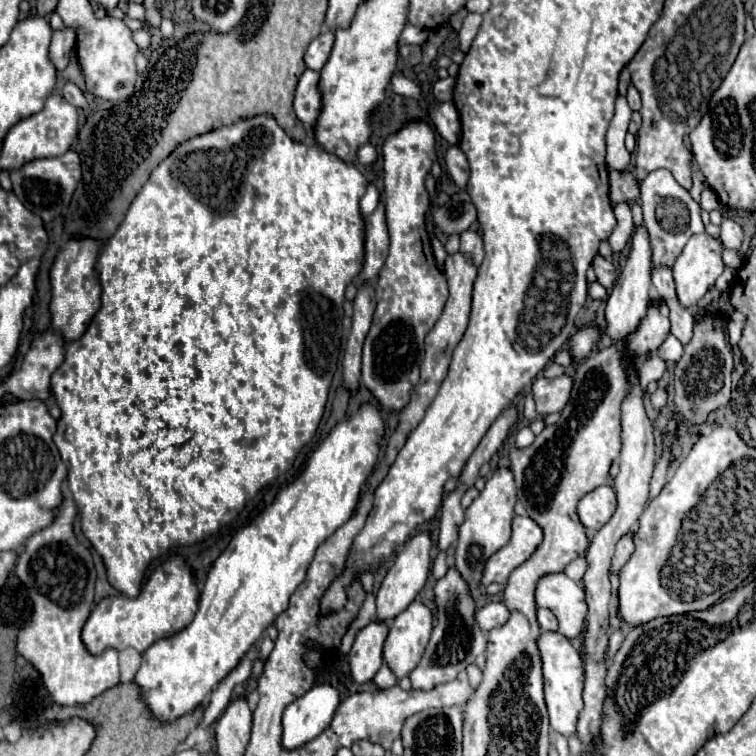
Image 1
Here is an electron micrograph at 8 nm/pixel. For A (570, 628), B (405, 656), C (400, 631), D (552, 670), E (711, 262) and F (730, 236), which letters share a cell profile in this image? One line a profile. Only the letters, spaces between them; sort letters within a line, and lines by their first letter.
A
B C
D
E
F

